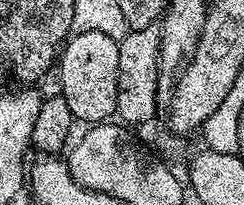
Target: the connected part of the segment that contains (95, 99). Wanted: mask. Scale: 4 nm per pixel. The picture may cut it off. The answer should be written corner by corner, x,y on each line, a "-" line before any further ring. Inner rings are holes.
100,32
71,34
65,40
56,63
62,86
61,95
68,101
75,120
79,124
93,125
107,122
118,109
119,42

